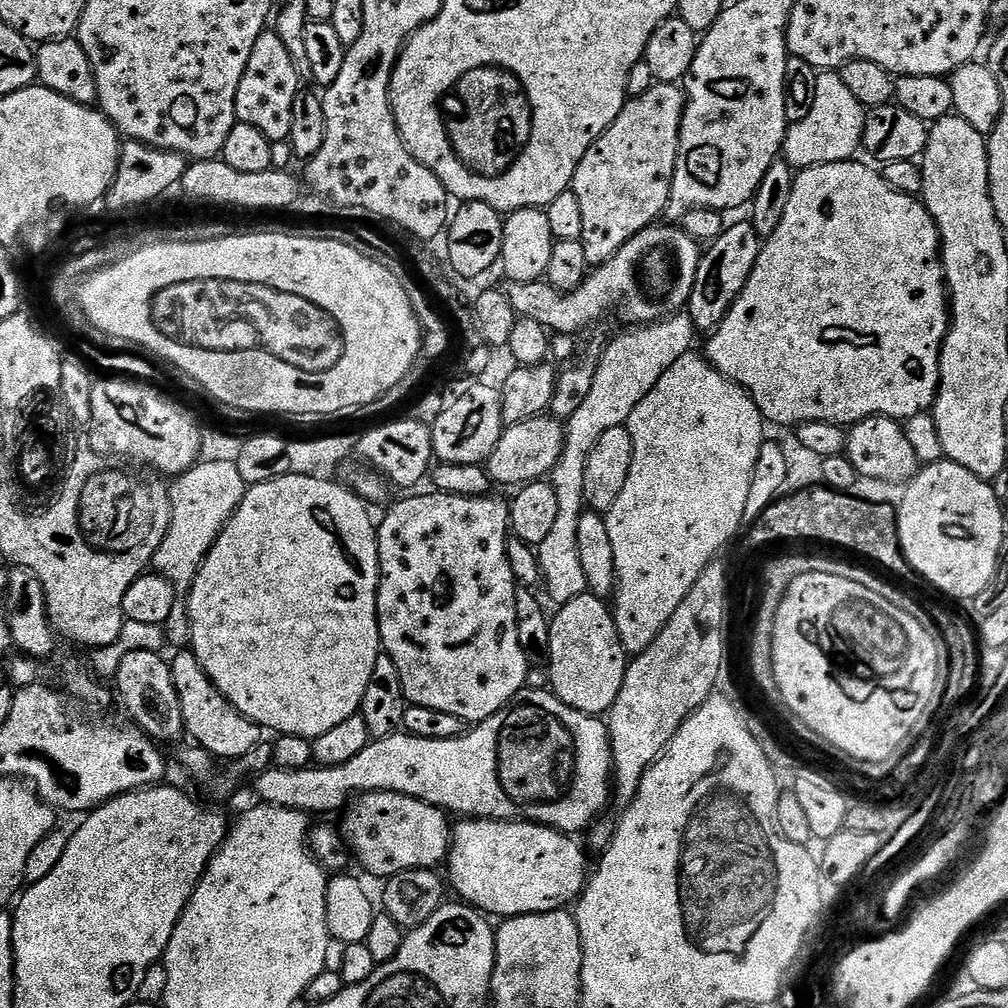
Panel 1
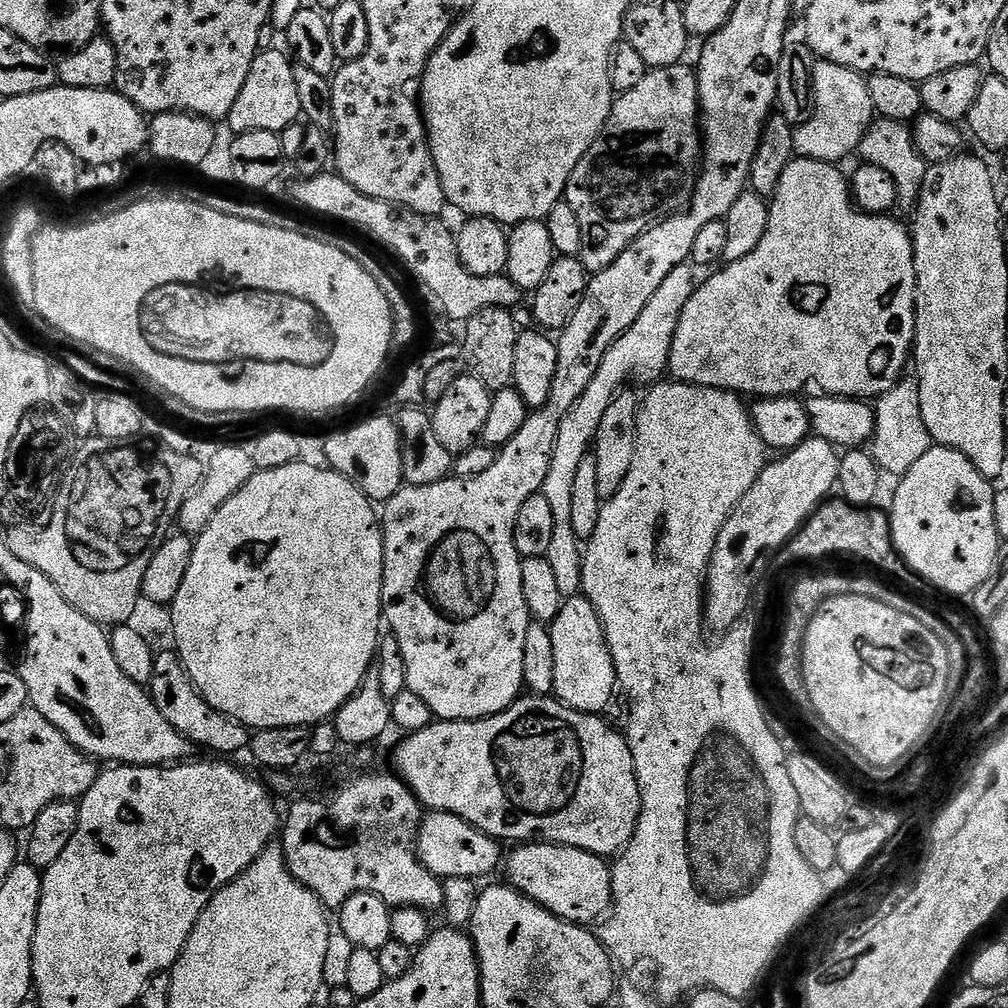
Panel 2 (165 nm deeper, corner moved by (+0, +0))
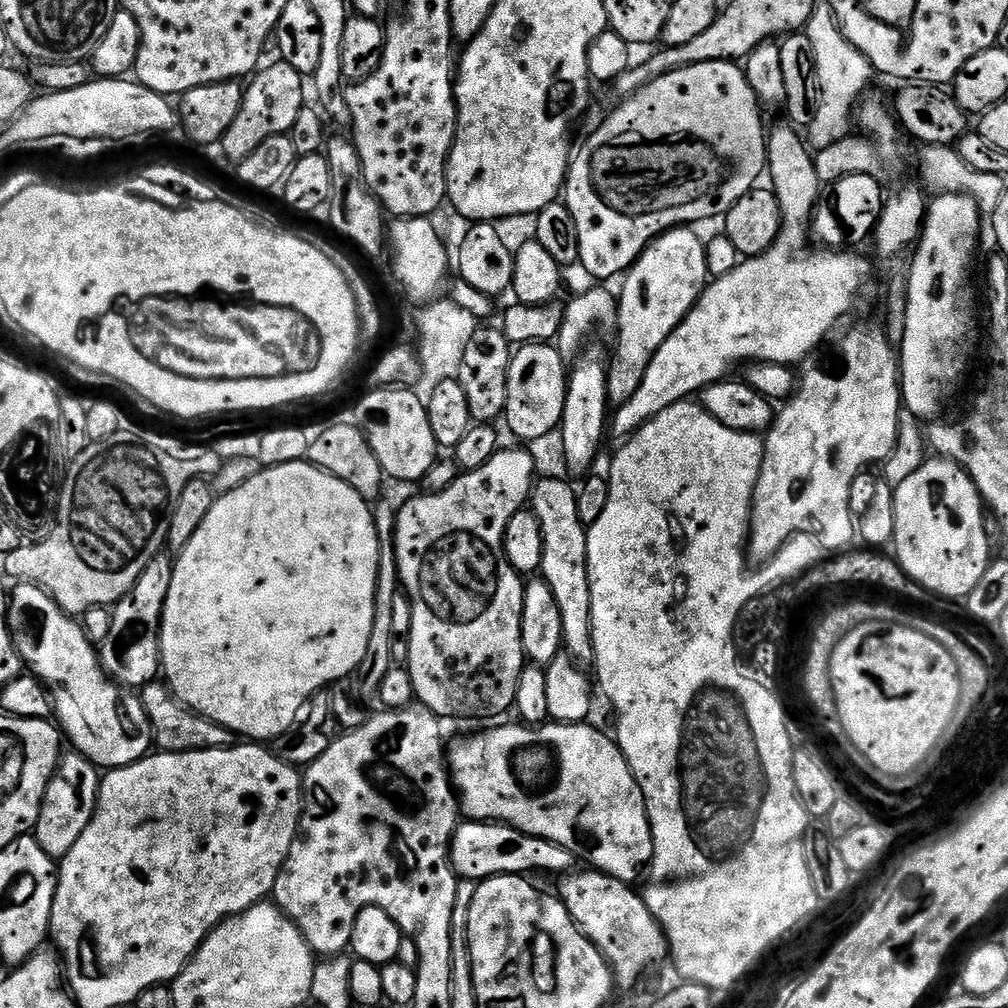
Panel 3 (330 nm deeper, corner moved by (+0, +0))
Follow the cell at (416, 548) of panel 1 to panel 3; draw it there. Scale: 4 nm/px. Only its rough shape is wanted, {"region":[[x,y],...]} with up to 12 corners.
{"region":[[497,450],[396,513],[406,667],[441,718],[526,666],[504,553],[536,460]]}

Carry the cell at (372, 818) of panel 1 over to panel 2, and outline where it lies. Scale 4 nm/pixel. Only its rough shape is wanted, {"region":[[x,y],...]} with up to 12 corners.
{"region":[[429,811],[416,857],[445,880],[501,867],[501,841],[449,812]]}

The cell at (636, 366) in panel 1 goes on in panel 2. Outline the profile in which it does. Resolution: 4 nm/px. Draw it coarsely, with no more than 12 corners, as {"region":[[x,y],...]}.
{"region":[[683,264],[606,349],[554,442],[542,494],[558,590],[584,582],[570,489],[614,397],[665,375],[698,287]]}

